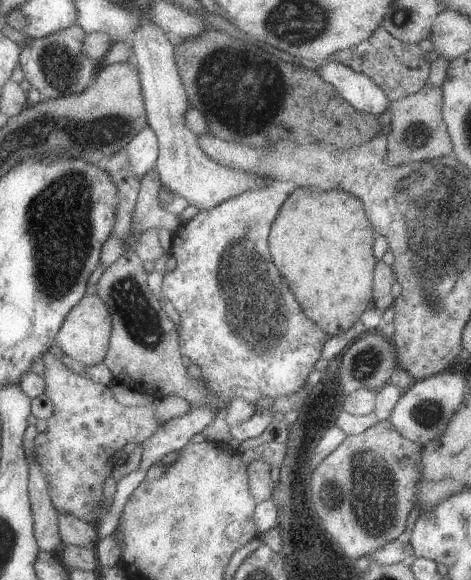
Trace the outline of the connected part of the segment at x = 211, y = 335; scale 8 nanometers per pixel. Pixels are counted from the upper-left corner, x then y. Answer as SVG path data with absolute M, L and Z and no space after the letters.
M268 185L260 189L247 191L241 196L232 198L223 204L220 204L214 211L202 211L198 213L188 224L182 224L173 228L173 247L171 254L174 254L178 260L179 266L175 272L169 272L165 276L163 291L166 298L169 299L182 317L180 324L181 342L183 346L183 355L187 355L192 362L200 364L203 367L205 378L209 388L222 395L230 406L230 402L236 398L244 398L256 405L258 400L266 397L286 397L289 395L297 395L306 387L306 382L310 380L312 370L316 368L316 364L323 358L323 351L327 343L331 340L322 325L317 324L304 311L303 305L299 302L299 298L292 291L291 285L286 278L282 276L282 272L276 262L271 250L271 235L276 220L279 220L280 214L283 212L284 204L290 198L288 192L284 192L276 185Z

